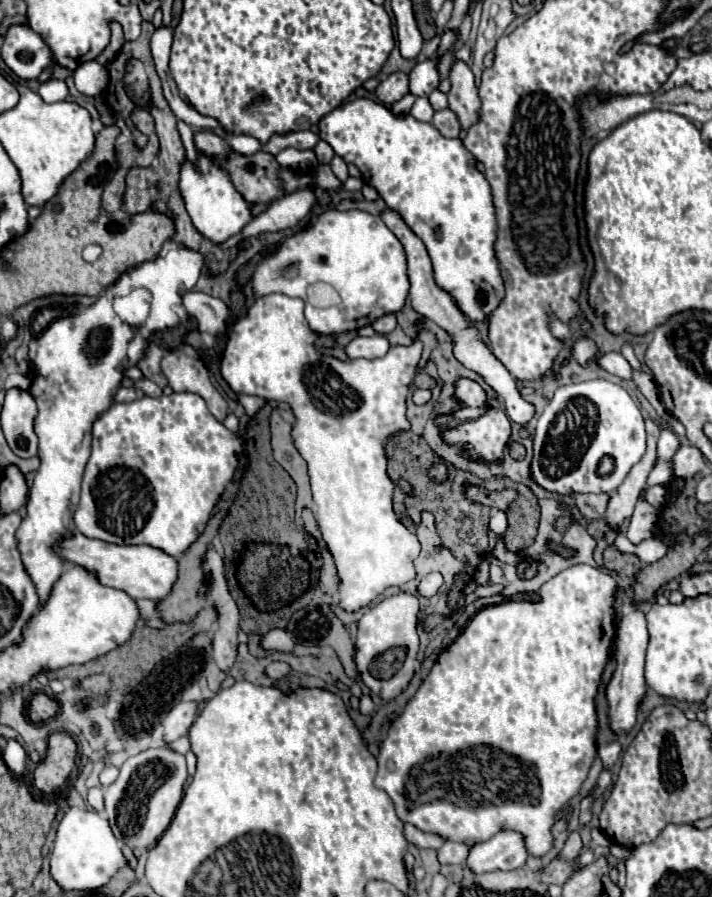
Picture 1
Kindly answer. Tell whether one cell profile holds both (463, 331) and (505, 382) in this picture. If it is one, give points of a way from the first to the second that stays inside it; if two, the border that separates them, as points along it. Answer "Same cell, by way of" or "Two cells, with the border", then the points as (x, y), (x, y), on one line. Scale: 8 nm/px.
Same cell, by way of (475, 358)

